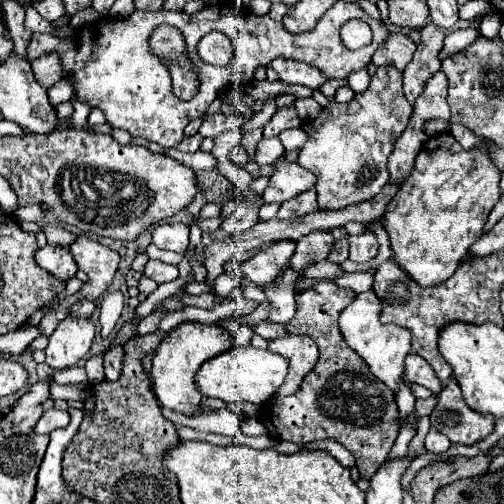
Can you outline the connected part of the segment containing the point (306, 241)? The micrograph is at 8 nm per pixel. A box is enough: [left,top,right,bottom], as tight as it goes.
[293,232,333,274]

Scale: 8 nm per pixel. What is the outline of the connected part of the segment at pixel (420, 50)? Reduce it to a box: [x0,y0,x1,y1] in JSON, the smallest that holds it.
[403,22,445,104]

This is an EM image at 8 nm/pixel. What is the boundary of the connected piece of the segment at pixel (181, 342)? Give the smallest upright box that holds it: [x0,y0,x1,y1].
[153,322,233,416]

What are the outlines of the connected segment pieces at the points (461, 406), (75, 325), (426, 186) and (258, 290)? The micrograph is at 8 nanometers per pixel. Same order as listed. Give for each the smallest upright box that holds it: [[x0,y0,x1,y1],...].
[[429,378,493,446],[45,316,95,370],[383,132,501,288],[243,282,265,304]]

